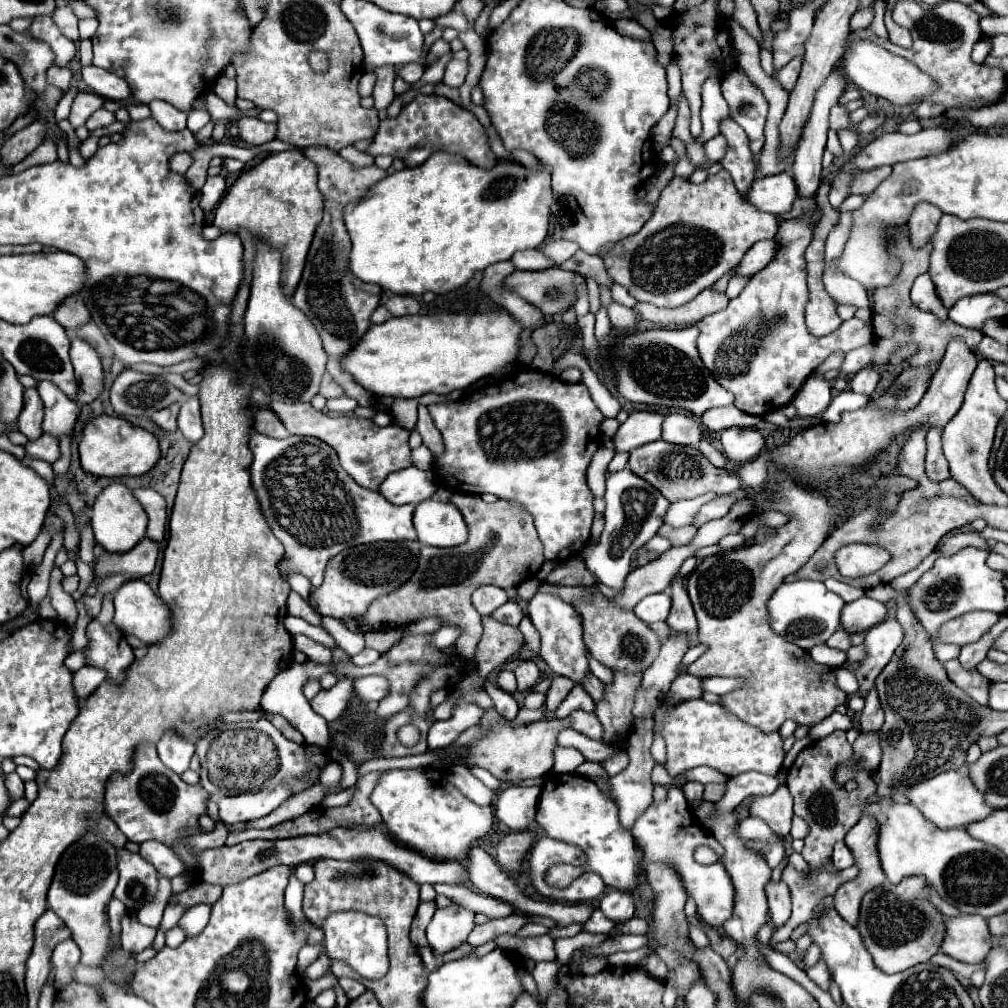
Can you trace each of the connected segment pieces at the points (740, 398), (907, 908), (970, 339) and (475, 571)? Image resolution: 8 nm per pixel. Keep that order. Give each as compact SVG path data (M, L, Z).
M808 209L796 219L782 221L778 227L778 233L776 233L778 249L776 249L774 259L762 271L758 271L756 275L750 277L748 285L742 289L742 293L738 297L730 299L726 309L722 309L714 315L708 315L696 323L696 327L700 329L698 353L700 353L704 367L712 373L712 377L724 389L734 393L734 397L736 397L734 405L748 415L762 417L766 413L772 413L772 411L784 407L788 401L792 401L792 397L798 393L798 389L802 387L806 377L810 377L816 371L816 367L822 365L822 361L832 351L848 353L848 351L872 341L872 329L856 317L852 317L850 321L844 321L838 327L838 331L834 331L822 339L812 339L806 329L804 307L808 303L808 287L806 287L804 251L810 245L812 233L814 233L814 223L810 221L812 213L814 213L814 209Z
M908 877L898 885L884 885L878 887L878 891L868 891L860 905L860 919L856 925L868 953L874 959L874 965L882 969L884 973L898 973L906 971L918 963L928 961L932 955L940 951L940 943L944 937L944 917L928 903L928 887L922 881L922 877Z
M898 231L892 239L890 239L890 245L888 245L890 253L896 255L898 259L902 259L902 271L900 275L896 277L896 281L890 285L890 287L878 287L874 289L874 295L872 295L872 325L874 325L874 337L876 337L876 353L874 353L874 359L871 364L878 367L886 366L890 363L890 353L894 347L906 343L906 341L914 341L920 345L920 351L908 359L908 363L912 367L928 367L928 365L938 365L944 357L944 351L946 351L946 345L952 341L952 339L964 339L966 345L976 347L980 343L980 339L984 337L982 331L976 331L976 329L966 329L962 325L954 325L952 321L938 321L938 317L934 317L934 313L926 313L926 311L920 311L912 305L908 293L910 293L910 285L914 283L914 279L922 273L928 273L928 267L930 267L930 251L932 251L932 245L926 245L922 249L912 249L910 241L908 241L908 231Z
M454 493L450 503L460 509L464 521L468 523L468 541L442 551L424 545L420 549L418 569L414 575L396 591L374 599L362 619L368 623L378 623L380 629L390 629L404 627L426 617L438 617L442 625L462 629L462 635L456 639L454 647L462 657L472 659L482 637L480 615L470 601L472 591L488 583L498 587L518 587L528 577L536 577L540 565L544 563L544 555L534 521L520 505L510 505L502 499L496 503L484 503L478 495L470 493Z

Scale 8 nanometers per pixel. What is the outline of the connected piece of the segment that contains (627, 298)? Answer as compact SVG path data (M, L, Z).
M618 283L612 285L612 299L622 303L622 305L626 305L626 307L634 307L636 305L636 299L626 289L622 289L622 285L618 285Z

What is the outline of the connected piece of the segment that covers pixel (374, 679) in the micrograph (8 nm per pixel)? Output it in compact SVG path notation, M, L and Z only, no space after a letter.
M370 675L370 677L362 677L354 681L354 693L362 703L370 703L370 701L380 701L382 697L386 697L388 693L388 685L384 677L378 675Z

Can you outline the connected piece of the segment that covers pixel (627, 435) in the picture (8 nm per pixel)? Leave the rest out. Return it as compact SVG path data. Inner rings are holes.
M650 411L632 413L626 419L626 423L620 425L620 429L616 431L616 435L612 439L614 451L630 453L632 449L636 449L644 443L652 443L652 441L660 439L662 421L664 421L664 415L660 415L660 413L650 413Z

